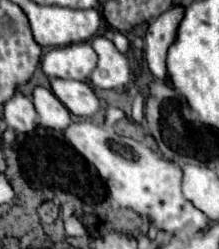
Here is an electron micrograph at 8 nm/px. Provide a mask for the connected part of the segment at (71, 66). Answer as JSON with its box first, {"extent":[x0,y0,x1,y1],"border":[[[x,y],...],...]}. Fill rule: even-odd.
{"extent":[41,43,97,81],"border":[[[73,43],[67,47],[53,47],[41,59],[41,69],[47,79],[75,79],[87,81],[95,69],[97,55],[91,43]]]}

